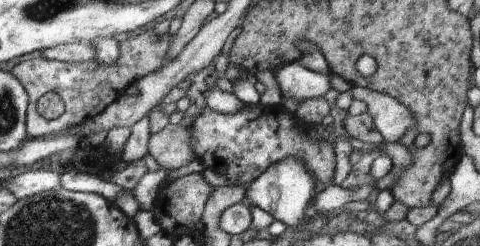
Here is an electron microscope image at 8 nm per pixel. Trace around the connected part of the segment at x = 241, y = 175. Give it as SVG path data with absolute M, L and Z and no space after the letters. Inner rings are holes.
M254 103L246 104L241 111L233 113L233 115L223 115L223 113L215 113L208 106L203 108L200 113L191 117L191 123L187 127L189 131L189 151L192 158L199 161L205 166L223 175L228 183L226 185L247 185L253 183L271 163L281 161L283 157L297 157L299 161L303 161L305 169L311 173L313 177L313 189L317 183L326 183L333 177L335 171L335 153L331 147L330 134L325 129L320 129L316 125L317 118L298 117L295 113L291 113L282 108L282 105L261 105ZM303 123L315 126L319 133L310 135L307 129L303 127Z

